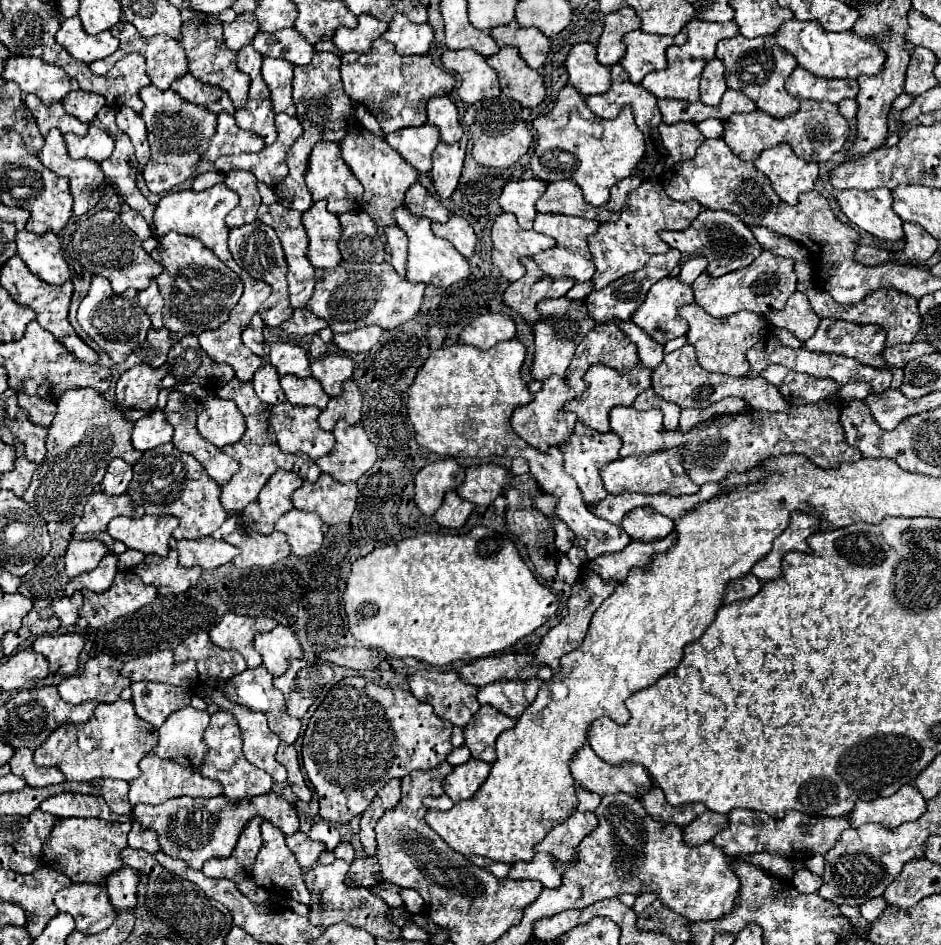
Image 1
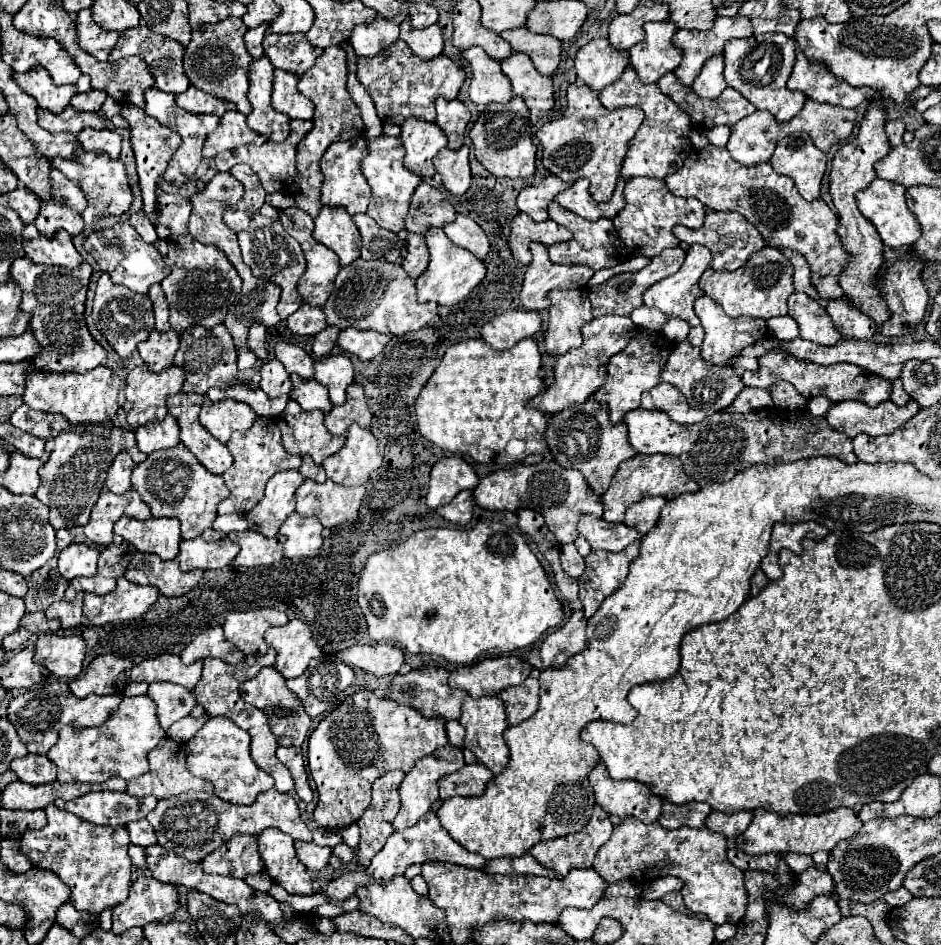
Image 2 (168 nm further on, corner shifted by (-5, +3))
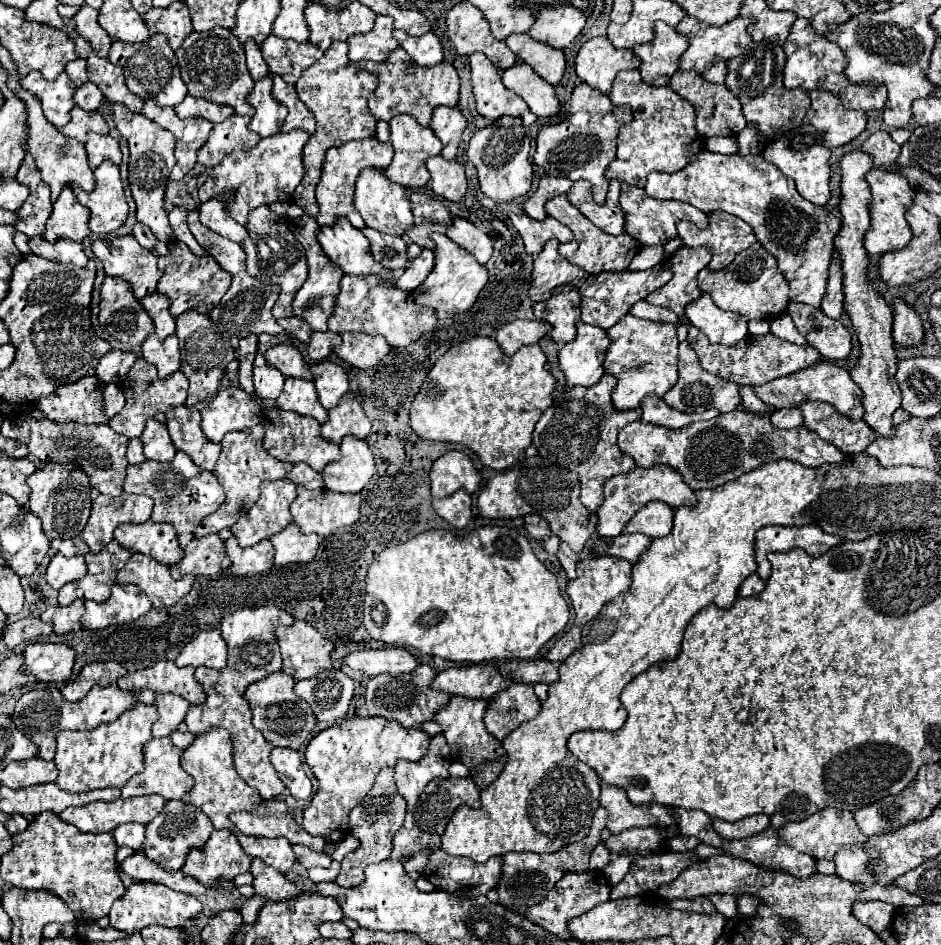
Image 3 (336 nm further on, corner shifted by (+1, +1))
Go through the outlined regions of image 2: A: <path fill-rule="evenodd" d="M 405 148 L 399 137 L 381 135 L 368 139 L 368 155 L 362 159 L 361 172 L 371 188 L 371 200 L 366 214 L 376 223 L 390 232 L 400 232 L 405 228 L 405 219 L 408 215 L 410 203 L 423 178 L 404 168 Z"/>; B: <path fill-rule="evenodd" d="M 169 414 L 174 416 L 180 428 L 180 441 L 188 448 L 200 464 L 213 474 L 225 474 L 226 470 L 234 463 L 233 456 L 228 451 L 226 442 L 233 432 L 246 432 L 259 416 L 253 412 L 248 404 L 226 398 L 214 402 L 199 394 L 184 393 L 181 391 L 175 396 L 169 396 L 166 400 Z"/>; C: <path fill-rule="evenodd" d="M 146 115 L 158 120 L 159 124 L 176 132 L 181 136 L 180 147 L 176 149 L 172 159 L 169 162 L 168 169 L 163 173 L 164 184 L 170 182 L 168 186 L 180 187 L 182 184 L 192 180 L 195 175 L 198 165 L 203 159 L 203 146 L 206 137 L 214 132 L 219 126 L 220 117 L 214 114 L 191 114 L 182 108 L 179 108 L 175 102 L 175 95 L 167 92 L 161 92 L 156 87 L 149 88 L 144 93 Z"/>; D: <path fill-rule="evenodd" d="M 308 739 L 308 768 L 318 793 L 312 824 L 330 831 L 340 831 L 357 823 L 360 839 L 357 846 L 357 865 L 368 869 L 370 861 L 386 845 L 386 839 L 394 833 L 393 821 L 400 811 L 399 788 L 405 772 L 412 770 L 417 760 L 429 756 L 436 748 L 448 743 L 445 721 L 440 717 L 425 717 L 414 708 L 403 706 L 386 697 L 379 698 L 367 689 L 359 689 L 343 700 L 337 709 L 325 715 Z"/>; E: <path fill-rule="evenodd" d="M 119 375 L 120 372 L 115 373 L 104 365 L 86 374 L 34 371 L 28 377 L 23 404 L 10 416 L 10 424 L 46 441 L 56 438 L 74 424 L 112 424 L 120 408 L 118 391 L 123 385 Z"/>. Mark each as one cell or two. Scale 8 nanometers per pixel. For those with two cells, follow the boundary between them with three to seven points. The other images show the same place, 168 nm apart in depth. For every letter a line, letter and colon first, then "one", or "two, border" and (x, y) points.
A: one
B: two, border (206, 398), (198, 413), (199, 423), (211, 435), (224, 443)
C: one
D: two, border (404, 772), (397, 768), (389, 769), (371, 784), (369, 803), (357, 822)
E: two, border (23, 403), (34, 409), (61, 414), (71, 424)

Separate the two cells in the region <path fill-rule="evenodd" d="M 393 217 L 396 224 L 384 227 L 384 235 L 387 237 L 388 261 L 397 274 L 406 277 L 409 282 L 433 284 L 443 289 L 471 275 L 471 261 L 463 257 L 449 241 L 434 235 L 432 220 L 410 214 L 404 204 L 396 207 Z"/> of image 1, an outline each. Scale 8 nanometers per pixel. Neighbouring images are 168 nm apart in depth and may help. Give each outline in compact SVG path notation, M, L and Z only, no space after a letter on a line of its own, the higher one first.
M400 205L394 210L396 225L402 229L408 238L408 261L406 263L406 279L409 282L433 284L440 288L449 288L471 275L472 266L469 259L463 257L449 241L436 237L431 230L432 220L410 214L406 205Z
M398 225L384 227L384 235L387 237L388 261L393 265L397 274L406 277L406 263L408 261L408 238Z

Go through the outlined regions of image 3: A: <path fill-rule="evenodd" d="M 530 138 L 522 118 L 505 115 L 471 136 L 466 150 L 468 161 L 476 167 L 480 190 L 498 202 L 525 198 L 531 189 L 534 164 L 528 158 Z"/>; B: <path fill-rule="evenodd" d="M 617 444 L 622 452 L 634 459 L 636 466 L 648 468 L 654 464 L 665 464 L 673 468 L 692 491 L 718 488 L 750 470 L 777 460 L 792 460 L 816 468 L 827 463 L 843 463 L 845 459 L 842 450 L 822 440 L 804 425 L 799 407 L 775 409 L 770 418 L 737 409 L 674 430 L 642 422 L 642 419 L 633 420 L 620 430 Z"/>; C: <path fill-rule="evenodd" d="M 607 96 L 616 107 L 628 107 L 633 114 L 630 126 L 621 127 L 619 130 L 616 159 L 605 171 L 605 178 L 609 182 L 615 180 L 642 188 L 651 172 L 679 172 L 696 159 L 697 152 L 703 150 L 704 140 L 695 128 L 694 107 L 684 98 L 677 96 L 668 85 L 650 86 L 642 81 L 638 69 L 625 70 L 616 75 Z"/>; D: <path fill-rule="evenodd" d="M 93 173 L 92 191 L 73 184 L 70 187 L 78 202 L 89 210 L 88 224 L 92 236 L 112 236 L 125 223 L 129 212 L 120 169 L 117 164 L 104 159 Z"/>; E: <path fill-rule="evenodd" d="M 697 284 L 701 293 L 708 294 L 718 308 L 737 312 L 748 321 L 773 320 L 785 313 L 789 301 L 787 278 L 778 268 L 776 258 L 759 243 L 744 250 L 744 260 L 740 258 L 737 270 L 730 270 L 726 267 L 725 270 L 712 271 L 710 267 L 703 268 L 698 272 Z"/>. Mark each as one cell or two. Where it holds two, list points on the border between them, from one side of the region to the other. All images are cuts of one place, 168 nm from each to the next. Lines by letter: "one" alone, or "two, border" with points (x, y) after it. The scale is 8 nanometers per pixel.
A: one
B: two, border (770, 418), (776, 426), (781, 428), (803, 425)
C: one
D: one
E: one

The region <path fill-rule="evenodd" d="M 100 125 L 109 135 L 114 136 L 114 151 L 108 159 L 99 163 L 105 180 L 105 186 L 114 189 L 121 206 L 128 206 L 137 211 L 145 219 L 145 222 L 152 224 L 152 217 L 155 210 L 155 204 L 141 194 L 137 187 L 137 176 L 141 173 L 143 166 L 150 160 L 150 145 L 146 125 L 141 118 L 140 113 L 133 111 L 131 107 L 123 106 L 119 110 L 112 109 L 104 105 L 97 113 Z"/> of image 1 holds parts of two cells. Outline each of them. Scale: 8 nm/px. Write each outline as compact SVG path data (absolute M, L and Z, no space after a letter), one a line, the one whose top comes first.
M104 105L102 109L99 110L99 113L97 113L96 118L99 119L102 128L107 130L109 135L114 136L115 142L114 151L111 153L110 157L99 163L99 167L104 176L105 186L114 189L121 206L128 206L134 209L138 214L141 214L145 222L151 225L155 204L151 204L151 202L141 194L139 187L137 187L137 176L141 173L142 167L140 167L137 156L135 156L131 138L129 138L126 133L121 132L117 127L116 110L112 109L112 107Z
M123 106L116 110L116 125L121 132L131 138L140 167L150 160L150 145L146 125L140 113L133 111L131 107Z

